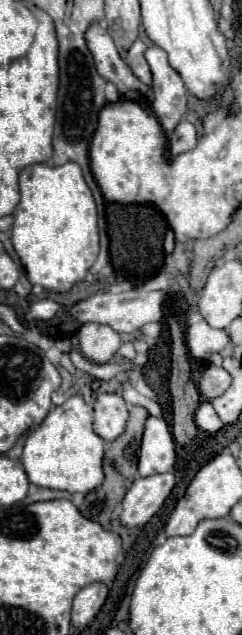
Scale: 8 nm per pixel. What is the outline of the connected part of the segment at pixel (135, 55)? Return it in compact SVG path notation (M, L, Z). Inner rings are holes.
M135 40L133 44L131 44L131 48L127 50L127 56L125 56L125 60L127 60L127 64L129 64L129 68L133 70L133 74L143 82L143 84L151 84L151 70L147 70L147 62L145 62L145 58L143 58L143 50L145 50L147 46L141 42L141 40Z

